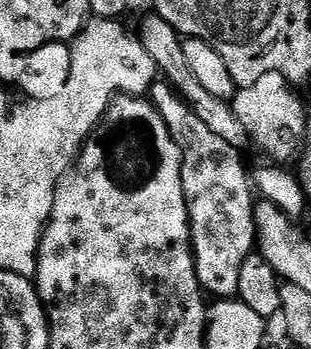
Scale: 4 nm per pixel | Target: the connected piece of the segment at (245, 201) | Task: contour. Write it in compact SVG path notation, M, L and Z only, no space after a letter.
M156 83L149 90L149 100L157 112L163 116L169 131L175 136L175 142L183 150L181 163L181 179L187 200L187 210L191 213L191 239L195 251L195 270L204 290L215 299L231 299L239 292L241 269L245 267L247 256L257 245L255 235L256 194L253 192L253 181L249 169L243 166L244 154L234 149L221 135L213 135L201 119L191 110L190 105L175 92L173 86L166 83Z

